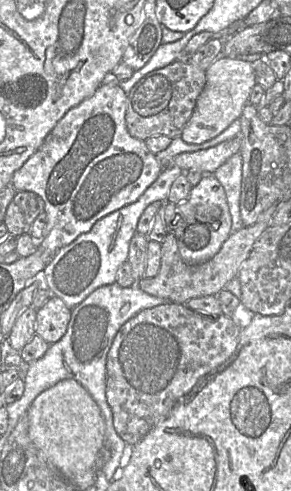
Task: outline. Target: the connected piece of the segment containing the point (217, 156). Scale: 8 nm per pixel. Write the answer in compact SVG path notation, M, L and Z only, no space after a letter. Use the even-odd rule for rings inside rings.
M235 137L215 147L193 153L183 153L173 159L172 164L183 172L197 170L203 174L214 174L234 154L240 152L241 139Z

